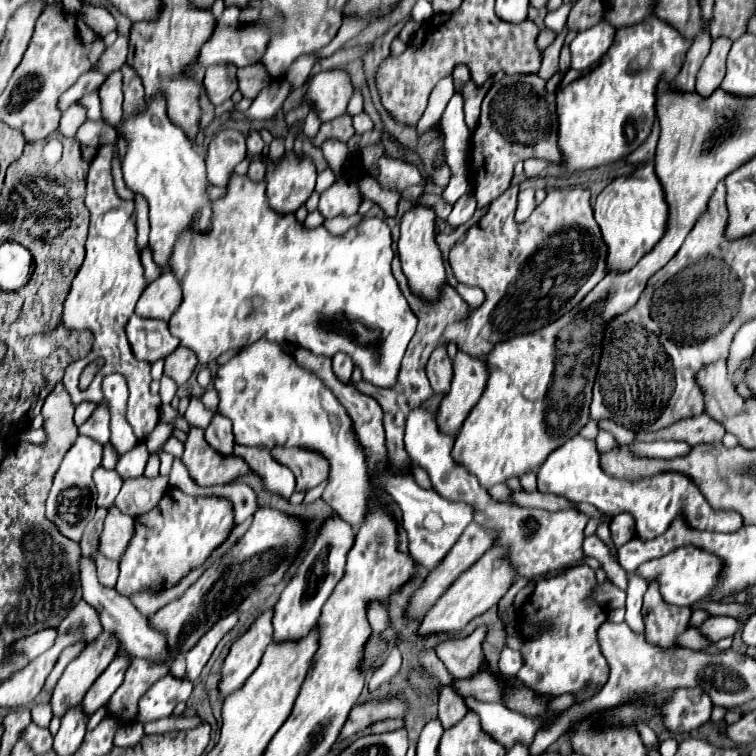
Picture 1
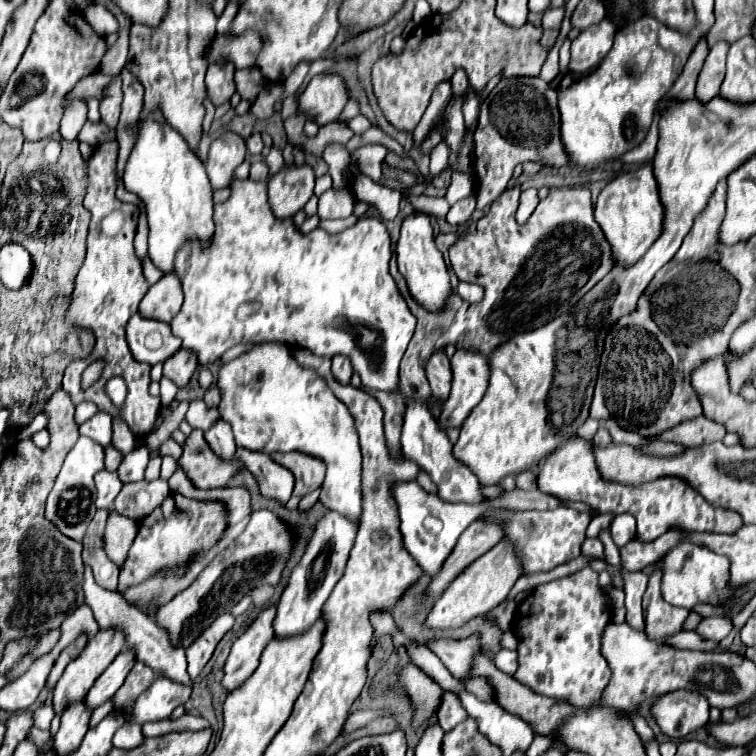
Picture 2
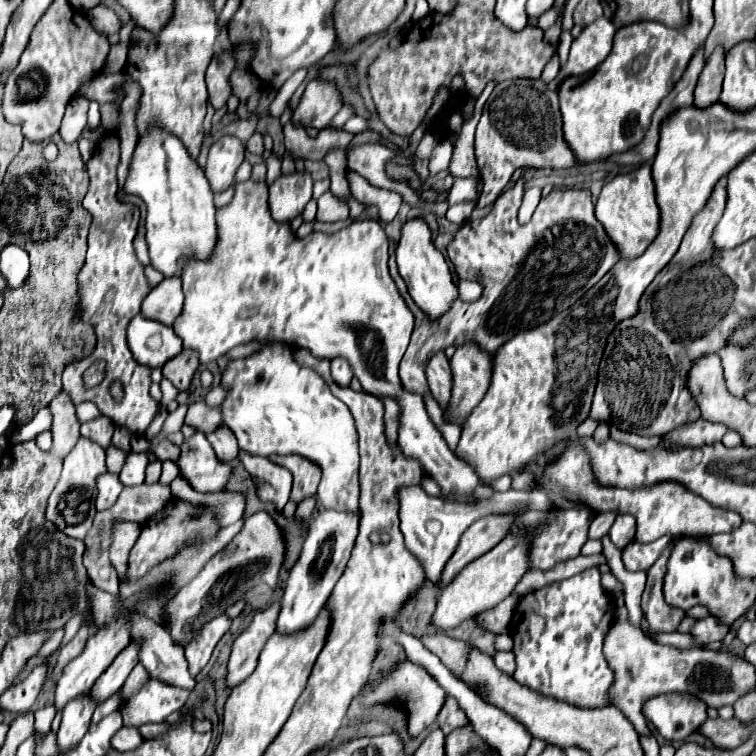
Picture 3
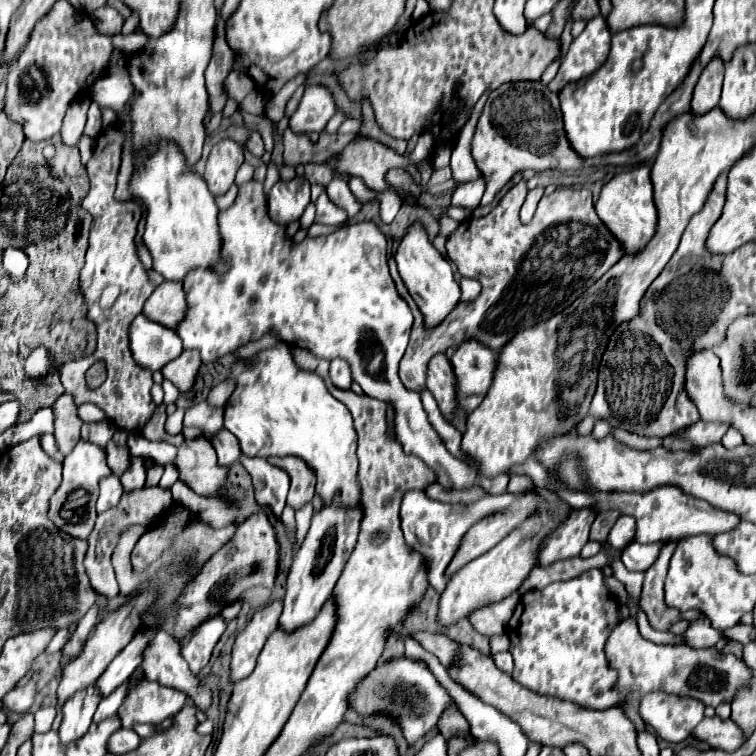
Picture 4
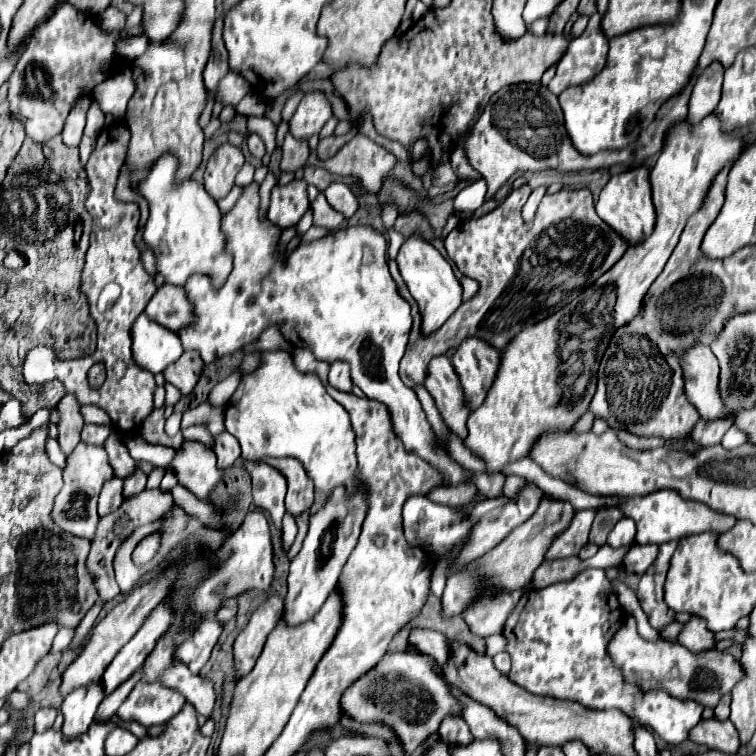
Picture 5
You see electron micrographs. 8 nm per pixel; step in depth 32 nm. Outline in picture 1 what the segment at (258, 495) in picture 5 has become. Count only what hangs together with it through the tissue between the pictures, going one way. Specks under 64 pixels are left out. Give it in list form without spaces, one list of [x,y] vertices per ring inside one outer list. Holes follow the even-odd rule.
[[[236,444],[234,454],[244,458],[246,464],[264,480],[268,492],[276,492],[276,494],[282,494],[284,498],[290,498],[290,494],[296,488],[296,480],[292,476],[292,472],[288,468],[284,468],[284,464],[280,464],[272,458],[268,448]]]

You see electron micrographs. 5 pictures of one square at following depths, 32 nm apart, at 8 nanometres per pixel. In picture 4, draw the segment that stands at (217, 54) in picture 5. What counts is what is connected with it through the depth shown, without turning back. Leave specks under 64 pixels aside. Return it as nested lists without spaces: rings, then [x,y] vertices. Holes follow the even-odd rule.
[[[218,18],[216,26],[218,28],[216,28],[216,40],[214,40],[214,56],[206,68],[206,88],[208,88],[208,96],[210,96],[210,108],[214,112],[221,112],[228,100],[224,80],[230,74],[230,70],[234,68],[234,52],[230,50],[228,42],[226,42],[224,24],[220,18]]]

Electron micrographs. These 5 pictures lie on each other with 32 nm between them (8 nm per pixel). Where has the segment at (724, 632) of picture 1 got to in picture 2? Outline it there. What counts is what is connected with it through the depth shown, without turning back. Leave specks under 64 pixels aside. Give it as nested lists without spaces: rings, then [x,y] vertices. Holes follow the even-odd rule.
[[[704,618],[696,632],[706,638],[706,640],[712,640],[712,642],[720,642],[722,638],[726,638],[730,632],[734,630],[734,622],[728,620],[728,618]]]

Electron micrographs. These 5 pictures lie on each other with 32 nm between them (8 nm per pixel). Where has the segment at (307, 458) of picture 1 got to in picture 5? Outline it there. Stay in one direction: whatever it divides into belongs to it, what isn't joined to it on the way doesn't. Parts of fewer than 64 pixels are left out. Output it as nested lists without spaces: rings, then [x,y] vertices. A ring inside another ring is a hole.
[[[263,458],[262,461],[288,476],[288,494],[286,508],[296,516],[312,506],[314,500],[314,482],[308,472],[296,458]]]

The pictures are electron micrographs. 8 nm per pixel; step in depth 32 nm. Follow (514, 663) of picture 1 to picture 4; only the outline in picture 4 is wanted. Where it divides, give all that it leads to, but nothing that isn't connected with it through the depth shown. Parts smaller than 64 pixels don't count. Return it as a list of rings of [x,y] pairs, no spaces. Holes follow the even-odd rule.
[[[498,652],[498,654],[494,654],[492,658],[494,658],[494,664],[496,664],[502,672],[506,672],[506,674],[512,672],[514,660],[512,660],[512,654],[510,654],[510,652]]]

